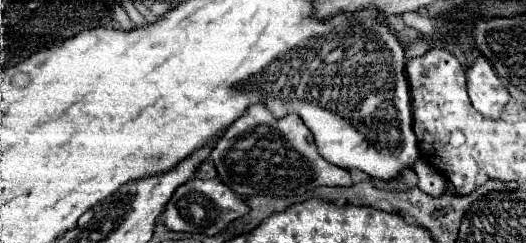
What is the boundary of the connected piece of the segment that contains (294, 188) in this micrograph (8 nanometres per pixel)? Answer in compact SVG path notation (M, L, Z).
M253 107L249 115L243 115L239 123L229 127L215 143L211 161L217 169L217 179L225 185L229 183L229 189L239 197L303 195L321 185L351 185L351 175L345 169L327 163L317 153L313 135L299 115L275 121L265 107Z

